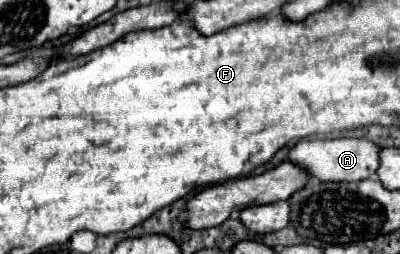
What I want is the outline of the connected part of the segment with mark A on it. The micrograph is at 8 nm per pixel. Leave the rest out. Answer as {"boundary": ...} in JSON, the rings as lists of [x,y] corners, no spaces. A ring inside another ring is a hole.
{"boundary":[[[331,138],[331,140],[301,140],[289,152],[289,160],[301,166],[307,166],[313,178],[325,182],[359,182],[375,178],[379,170],[379,146],[369,140],[357,138]]]}

